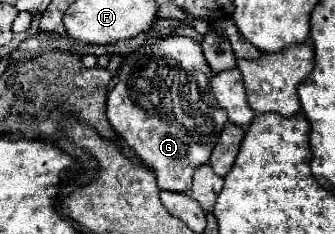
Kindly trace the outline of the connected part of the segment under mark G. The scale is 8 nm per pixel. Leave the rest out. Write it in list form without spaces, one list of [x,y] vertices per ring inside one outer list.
[[[169,35],[169,37],[163,37],[163,39],[155,41],[153,45],[143,45],[143,47],[139,47],[139,51],[129,53],[129,55],[125,57],[125,61],[121,63],[121,67],[119,67],[119,71],[117,71],[117,83],[115,83],[113,91],[109,93],[109,97],[107,97],[107,117],[111,117],[109,121],[111,121],[113,129],[125,139],[125,143],[137,153],[137,157],[139,157],[145,165],[149,165],[149,167],[155,171],[159,189],[167,189],[167,191],[189,191],[189,189],[191,189],[193,169],[209,161],[211,149],[213,149],[213,147],[217,145],[217,141],[219,141],[219,133],[221,133],[223,125],[227,123],[227,113],[219,107],[219,103],[215,101],[215,97],[213,97],[213,93],[211,93],[211,87],[209,87],[211,77],[213,77],[213,73],[211,73],[211,69],[209,69],[205,57],[203,57],[203,53],[201,53],[201,45],[195,43],[193,39],[181,37],[181,35]]]

